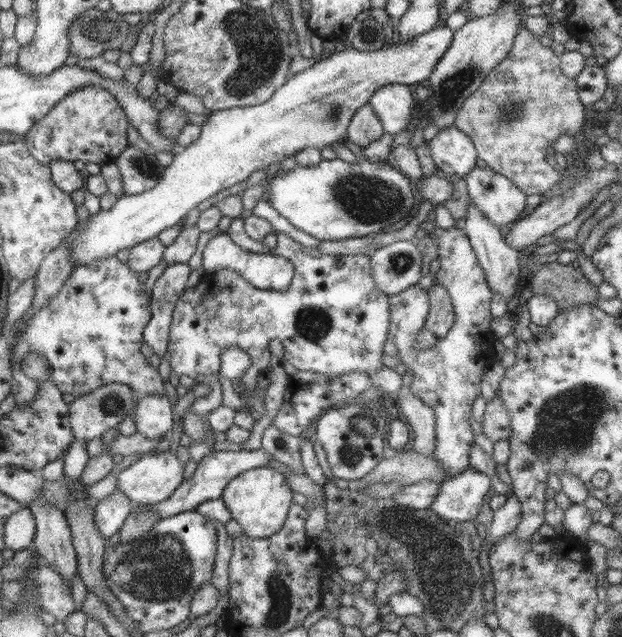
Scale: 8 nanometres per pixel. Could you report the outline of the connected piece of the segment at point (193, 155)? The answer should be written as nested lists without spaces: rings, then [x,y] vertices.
[[[438,25],[410,40],[393,40],[393,44],[389,43],[388,47],[378,50],[364,52],[348,48],[336,51],[327,58],[315,60],[309,68],[286,79],[262,104],[211,111],[206,116],[206,122],[200,126],[198,138],[176,151],[171,163],[164,167],[160,180],[151,189],[140,194],[122,195],[110,210],[90,215],[65,238],[63,242],[71,246],[71,258],[75,260],[75,266],[87,266],[94,260],[115,256],[120,250],[130,250],[140,242],[155,238],[162,230],[183,222],[187,211],[196,209],[202,200],[214,196],[218,190],[246,180],[254,170],[266,169],[274,162],[280,163],[308,146],[322,149],[345,140],[347,126],[354,112],[370,100],[374,90],[392,83],[425,84],[432,68],[446,52],[452,36],[453,30],[446,25]]]

